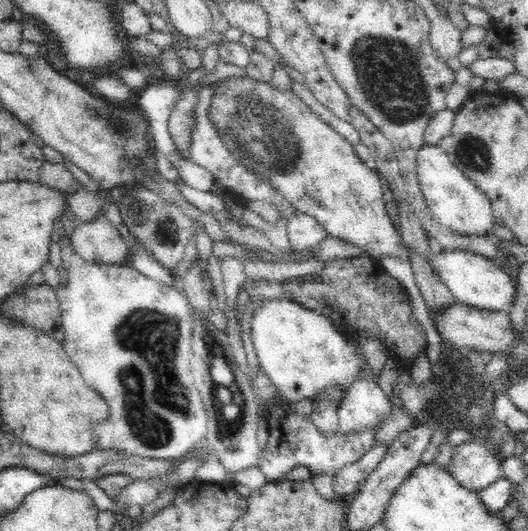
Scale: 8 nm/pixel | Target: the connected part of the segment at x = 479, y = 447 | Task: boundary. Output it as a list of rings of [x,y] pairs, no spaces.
[[[481,442],[457,443],[452,449],[451,461],[449,461],[449,472],[465,489],[479,491],[495,483],[497,478],[504,478],[502,458],[491,449],[485,447]]]

